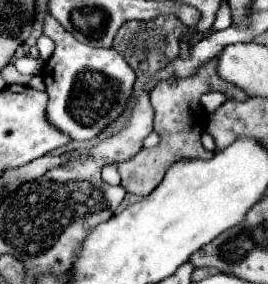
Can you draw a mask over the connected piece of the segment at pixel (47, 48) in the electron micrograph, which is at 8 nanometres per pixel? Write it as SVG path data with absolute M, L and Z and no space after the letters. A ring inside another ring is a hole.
M42 35L42 37L38 39L36 47L38 47L40 57L42 57L44 61L46 61L46 59L52 55L52 51L54 51L54 43L52 43L52 39L50 39L50 37L46 37L46 35Z

